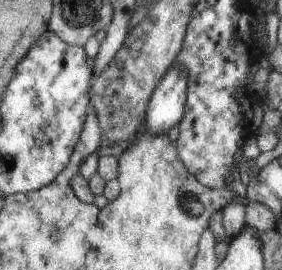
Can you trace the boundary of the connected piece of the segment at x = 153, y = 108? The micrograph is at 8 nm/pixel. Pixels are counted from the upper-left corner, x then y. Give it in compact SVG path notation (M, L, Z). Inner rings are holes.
M172 63L159 84L152 90L151 98L148 100L148 108L145 116L143 131L155 131L156 133L167 132L170 126L178 124L184 113L184 102L186 99L186 72Z

